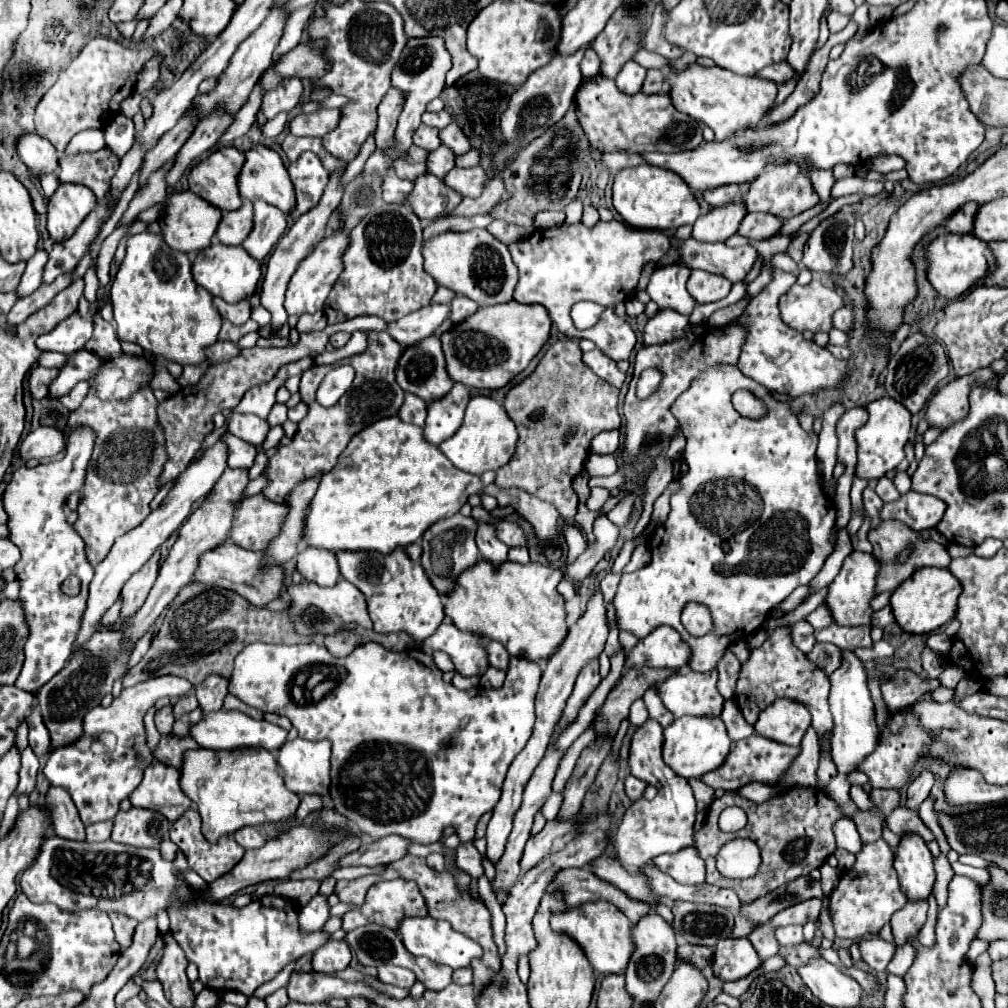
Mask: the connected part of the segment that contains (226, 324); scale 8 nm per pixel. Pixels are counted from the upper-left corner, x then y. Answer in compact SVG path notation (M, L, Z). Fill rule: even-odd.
M223 321L223 329L219 333L219 339L221 341L233 341L233 343L237 343L247 333L247 329L257 329L257 325L253 321L247 323L247 325L233 325L231 321Z

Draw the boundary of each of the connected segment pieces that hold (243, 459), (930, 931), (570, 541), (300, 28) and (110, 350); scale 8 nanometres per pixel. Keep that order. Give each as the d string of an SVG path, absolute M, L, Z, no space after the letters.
M225 433L225 443L229 447L229 467L231 469L251 469L253 463L255 463L255 455L257 455L257 449L245 441L241 441L239 437L231 435L231 433Z
M929 895L929 911L927 911L927 923L921 927L917 939L921 945L931 947L935 943L935 919L937 919L937 901L935 895Z
M566 525L563 536L568 547L565 563L572 563L585 551L588 544L582 536L582 533L580 534L580 530L574 525Z
M311 4L289 15L281 41L279 41L277 49L273 51L273 65L275 65L275 63L277 63L277 59L281 59L289 49L293 49L295 45L299 44L299 39L301 39L310 16L314 12L315 4Z
M95 315L93 321L95 321L93 337L85 343L85 349L89 349L89 353L95 353L101 359L113 357L113 353L123 353L121 343L117 341L117 335L115 335L115 327L103 321L99 315Z

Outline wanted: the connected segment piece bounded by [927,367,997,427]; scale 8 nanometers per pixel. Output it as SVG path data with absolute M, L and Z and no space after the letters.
M989 367L975 371L969 377L955 379L941 387L933 397L931 397L927 407L927 421L931 425L939 427L949 427L955 421L963 419L967 415L967 391L971 389L973 383L984 384L993 379L997 373Z

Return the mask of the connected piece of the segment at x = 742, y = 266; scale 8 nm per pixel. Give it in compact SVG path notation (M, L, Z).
M695 239L679 243L679 253L687 267L723 275L731 283L742 281L757 259L751 245L727 247L725 243L701 243Z

